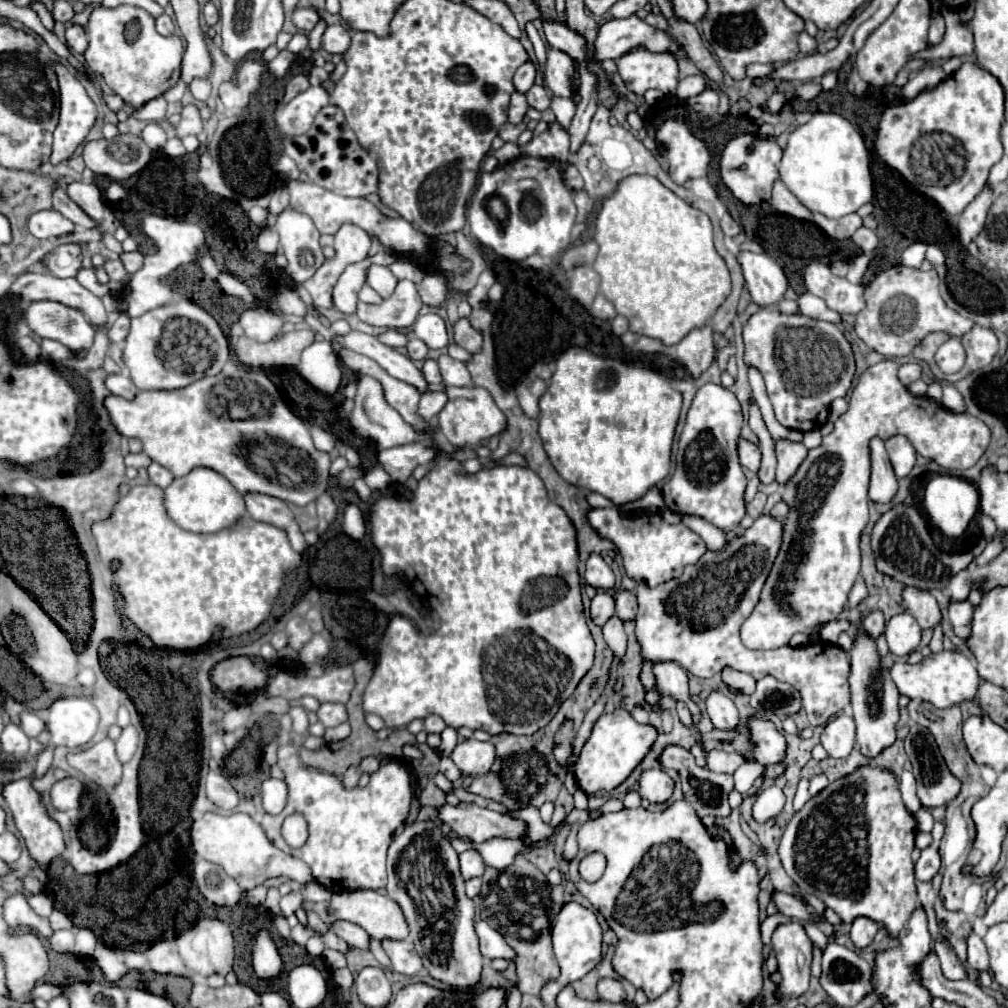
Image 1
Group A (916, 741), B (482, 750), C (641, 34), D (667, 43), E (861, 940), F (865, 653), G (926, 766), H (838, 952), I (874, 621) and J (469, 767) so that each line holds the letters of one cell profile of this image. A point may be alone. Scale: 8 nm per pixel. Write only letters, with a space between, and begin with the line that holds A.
A G
B J
C D
E
F
H
I

